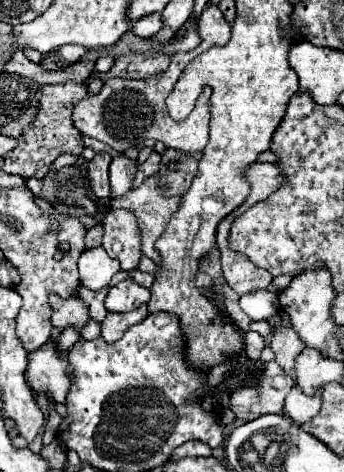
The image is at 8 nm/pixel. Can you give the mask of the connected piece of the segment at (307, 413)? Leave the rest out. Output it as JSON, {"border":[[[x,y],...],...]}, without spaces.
{"border":[[[294,386],[294,390],[290,390],[290,394],[286,396],[284,414],[288,418],[292,418],[292,422],[298,424],[298,426],[308,422],[320,410],[320,394],[322,392],[316,392],[314,396],[308,396],[298,386]]]}

